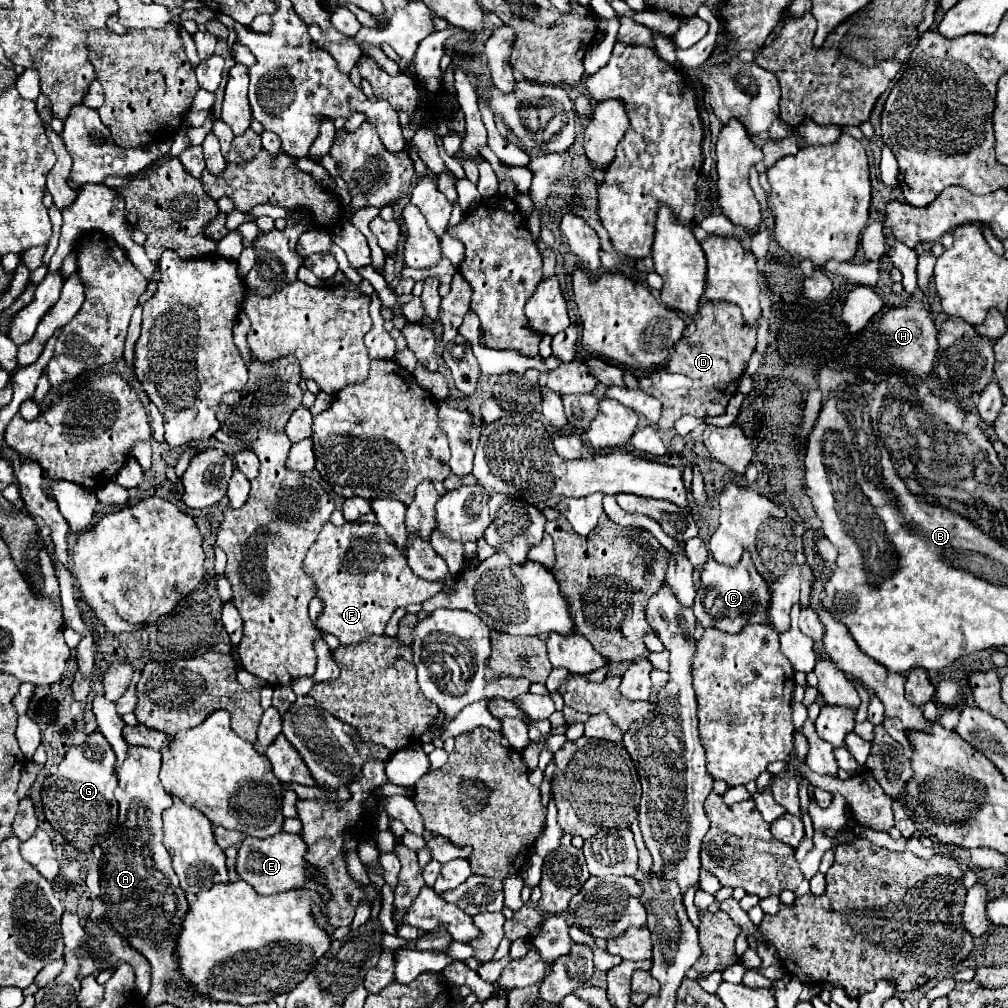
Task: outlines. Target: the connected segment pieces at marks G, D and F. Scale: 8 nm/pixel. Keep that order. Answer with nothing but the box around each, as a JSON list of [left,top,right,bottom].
[[42,732,118,852],[640,302,756,430],[302,522,442,646]]

